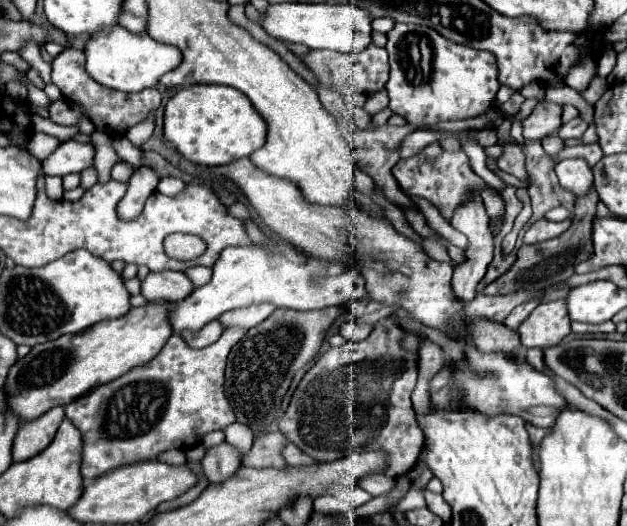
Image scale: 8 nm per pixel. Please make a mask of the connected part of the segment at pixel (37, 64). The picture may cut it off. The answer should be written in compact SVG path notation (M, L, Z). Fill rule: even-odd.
M36 43L26 45L26 47L20 51L20 55L22 55L22 59L26 59L26 61L32 65L32 69L40 71L42 80L46 85L51 83L50 71L52 71L52 67L50 67L50 63L46 63L46 61L40 57L40 49L36 47Z

